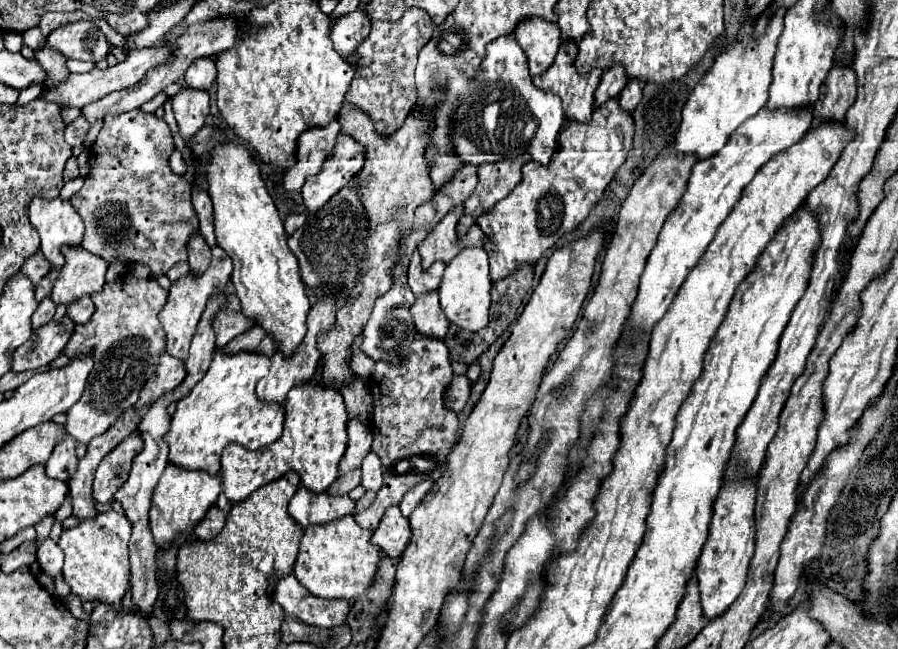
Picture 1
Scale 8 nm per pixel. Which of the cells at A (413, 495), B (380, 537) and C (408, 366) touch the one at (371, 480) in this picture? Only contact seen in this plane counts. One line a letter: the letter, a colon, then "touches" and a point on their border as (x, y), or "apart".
A: apart
B: apart
C: touches (381, 468)

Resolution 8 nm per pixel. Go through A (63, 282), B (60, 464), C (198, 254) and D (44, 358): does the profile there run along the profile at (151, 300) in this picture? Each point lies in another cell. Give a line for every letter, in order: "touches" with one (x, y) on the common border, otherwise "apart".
A: touches (100, 290)
B: touches (71, 435)
C: apart
D: touches (68, 340)

